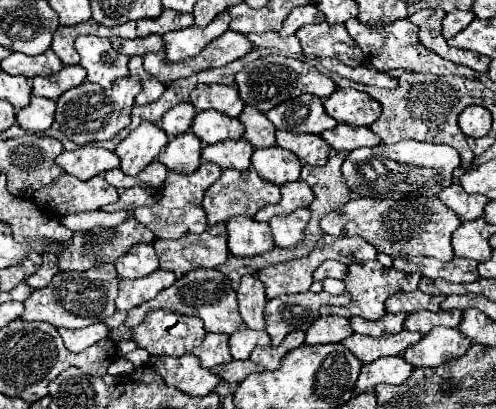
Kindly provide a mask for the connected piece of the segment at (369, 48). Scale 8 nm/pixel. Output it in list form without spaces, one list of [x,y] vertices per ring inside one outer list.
[[[351,18],[345,22],[347,32],[351,34],[351,38],[359,44],[359,48],[363,50],[365,58],[379,70],[389,70],[389,68],[403,68],[403,70],[411,70],[411,72],[421,72],[421,74],[451,74],[451,76],[463,76],[463,78],[477,78],[477,72],[467,68],[467,66],[459,66],[459,64],[451,64],[449,60],[435,56],[433,52],[425,50],[417,38],[419,28],[415,28],[415,24],[411,24],[409,20],[397,20],[393,24],[387,24],[387,28],[383,28],[383,32],[373,32],[369,30],[365,24],[361,24],[358,18]]]

